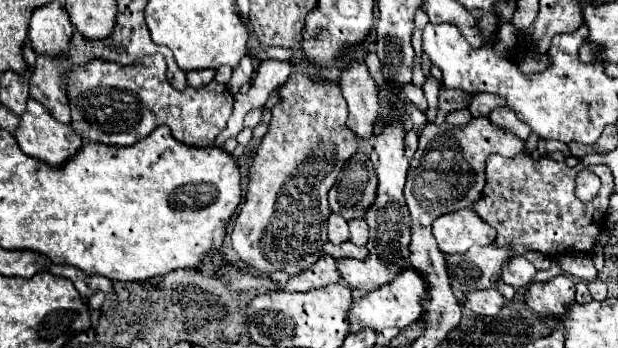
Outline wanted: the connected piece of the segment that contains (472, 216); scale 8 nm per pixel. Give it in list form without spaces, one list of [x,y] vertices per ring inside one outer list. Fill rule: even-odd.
[[[460,210],[434,220],[434,238],[446,254],[464,254],[470,246],[488,246],[496,240],[496,230],[474,210]]]

